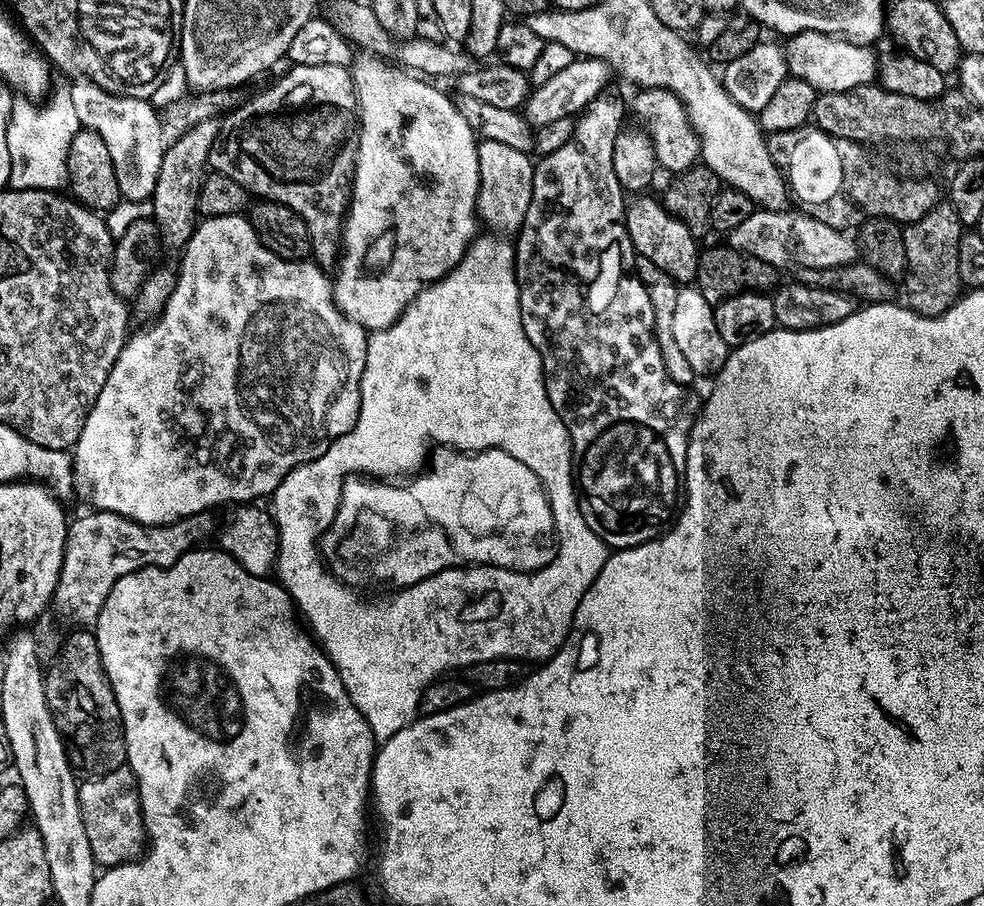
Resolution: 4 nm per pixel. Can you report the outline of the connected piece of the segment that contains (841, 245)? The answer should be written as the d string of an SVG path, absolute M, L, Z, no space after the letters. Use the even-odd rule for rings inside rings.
M754 210L742 226L727 233L726 244L747 256L762 258L778 270L797 268L837 268L855 264L858 260L858 244L847 231L840 231L826 222L817 220L807 211ZM852 237L852 240L851 238Z

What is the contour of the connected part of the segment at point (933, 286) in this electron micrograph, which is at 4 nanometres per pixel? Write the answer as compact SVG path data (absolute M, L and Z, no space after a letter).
M941 202L935 210L904 228L906 270L902 287L907 307L923 316L941 316L962 295L960 246L962 225L951 203Z

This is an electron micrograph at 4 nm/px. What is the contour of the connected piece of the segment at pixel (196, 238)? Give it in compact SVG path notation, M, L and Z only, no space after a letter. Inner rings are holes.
M244 214L201 219L188 243L183 245L182 252L184 257L180 260L170 298L149 323L153 323L149 328L141 332L133 331L125 340L106 378L106 386L102 386L82 426L82 434L78 434L74 445L74 472L79 479L80 476L84 479L92 495L91 507L125 516L139 524L169 524L187 516L207 513L212 510L208 508L216 508L219 504L240 506L245 502L259 501L259 496L271 497L272 491L282 482L279 475L272 476L272 458L276 465L289 469L326 454L328 447L354 426L360 409L360 383L362 370L366 366L369 333L342 314L332 298L332 280L325 269L311 259L278 258L278 254L274 254L258 238L252 223ZM286 422L290 422L288 426L294 426L288 432L284 432Z

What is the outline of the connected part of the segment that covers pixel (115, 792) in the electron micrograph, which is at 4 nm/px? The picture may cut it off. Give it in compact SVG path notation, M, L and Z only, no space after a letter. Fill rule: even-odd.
M125 766L115 768L101 776L85 779L79 785L82 826L86 826L86 838L90 838L90 850L97 865L112 868L137 859L145 851L144 815L140 809L140 795L136 776Z

